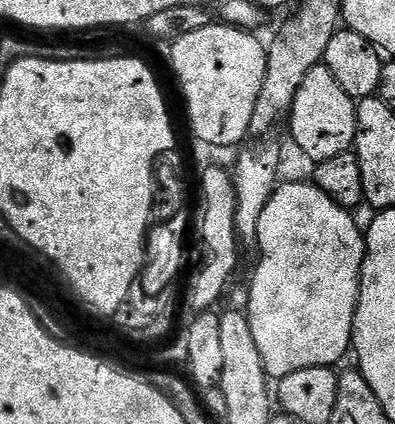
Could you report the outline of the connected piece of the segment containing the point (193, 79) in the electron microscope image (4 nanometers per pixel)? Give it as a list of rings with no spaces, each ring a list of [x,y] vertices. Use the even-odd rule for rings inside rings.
[[[214,22],[206,30],[194,30],[194,34],[186,34],[171,45],[172,68],[188,103],[192,132],[204,144],[228,148],[231,144],[243,145],[244,135],[249,135],[268,61],[265,45],[252,36],[251,31]]]

